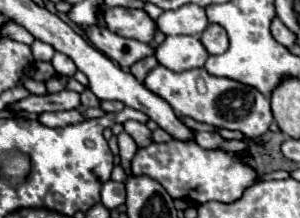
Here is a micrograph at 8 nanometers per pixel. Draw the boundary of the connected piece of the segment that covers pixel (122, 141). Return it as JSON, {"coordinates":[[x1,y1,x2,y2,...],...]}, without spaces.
{"coordinates":[[122,132,118,136,118,146,120,146,120,160,122,160,122,166,126,170,126,174,130,174,130,158,134,158,134,150,138,150,136,142,132,136,128,136,126,132]]}

